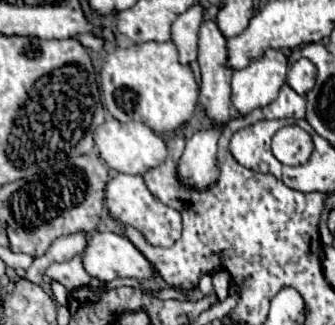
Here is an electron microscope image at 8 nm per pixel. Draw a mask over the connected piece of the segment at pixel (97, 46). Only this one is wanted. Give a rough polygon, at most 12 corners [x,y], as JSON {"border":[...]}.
{"border":[[79,35],[85,47],[97,51],[103,49],[103,39],[91,35]]}

